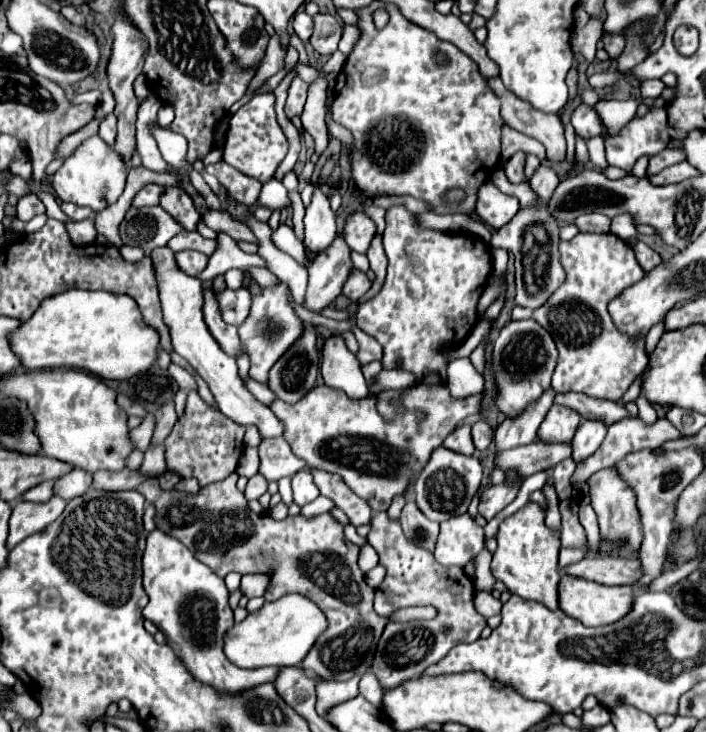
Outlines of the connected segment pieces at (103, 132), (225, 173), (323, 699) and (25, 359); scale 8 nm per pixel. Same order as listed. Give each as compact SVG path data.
M109 114L109 116L101 122L101 126L99 126L99 136L101 136L109 146L115 144L115 136L117 136L117 118L115 118L115 114Z
M219 160L217 164L211 164L205 168L209 174L213 174L229 192L237 202L243 204L253 204L261 192L261 182L257 182L255 178L247 178L245 174L241 174L239 170L235 170L233 166L229 166L227 162Z
M359 676L347 682L317 682L317 710L323 716L331 706L351 700L359 694Z
M65 290L47 298L7 340L25 370L79 368L105 380L127 380L149 370L159 348L159 334L141 320L129 296L91 290Z

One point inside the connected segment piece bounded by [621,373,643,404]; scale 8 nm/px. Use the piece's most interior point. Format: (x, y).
(632, 393)

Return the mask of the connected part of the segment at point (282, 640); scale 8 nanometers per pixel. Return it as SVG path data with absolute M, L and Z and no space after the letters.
M287 594L275 602L265 602L257 612L249 612L243 622L229 628L223 650L241 668L299 666L325 628L327 620L317 604L301 594Z

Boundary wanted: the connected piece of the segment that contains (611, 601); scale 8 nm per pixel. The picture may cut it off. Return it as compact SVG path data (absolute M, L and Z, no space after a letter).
M563 576L559 582L559 608L569 616L579 620L585 626L605 626L623 618L633 604L631 586L603 586L583 578Z

